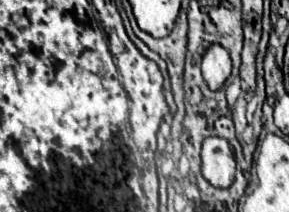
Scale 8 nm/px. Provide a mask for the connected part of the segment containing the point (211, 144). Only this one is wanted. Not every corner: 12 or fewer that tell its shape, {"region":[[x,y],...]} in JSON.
{"region":[[222,137],[202,143],[202,175],[214,187],[230,187],[236,161]]}

